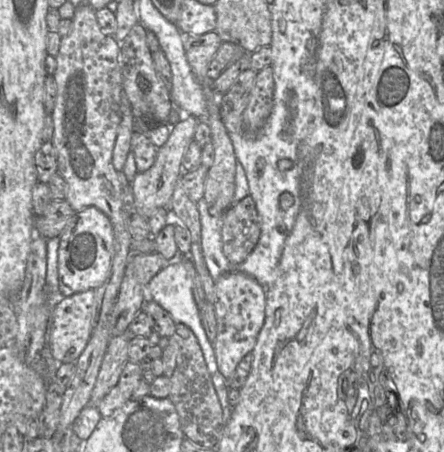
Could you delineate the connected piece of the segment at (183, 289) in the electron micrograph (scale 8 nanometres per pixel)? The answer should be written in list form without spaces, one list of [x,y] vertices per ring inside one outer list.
[[[189,254],[183,256],[183,259],[181,261],[170,264],[159,271],[146,286],[146,293],[150,299],[157,302],[170,313],[175,323],[186,324],[195,334],[203,352],[208,371],[212,377],[212,382],[215,387],[222,411],[224,413],[226,423],[228,424],[230,419],[232,418],[234,408],[232,408],[228,402],[228,386],[226,383],[226,378],[224,378],[218,370],[213,345],[208,340],[201,322],[200,311],[194,300],[193,295],[193,278],[187,269],[186,259],[191,260]]]

